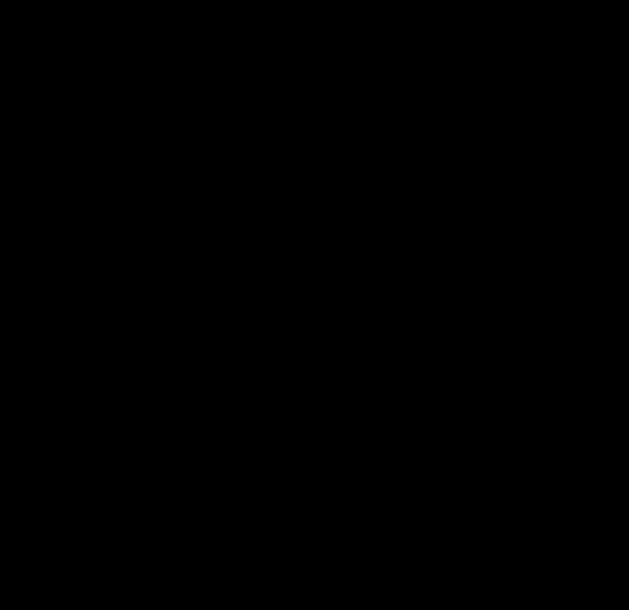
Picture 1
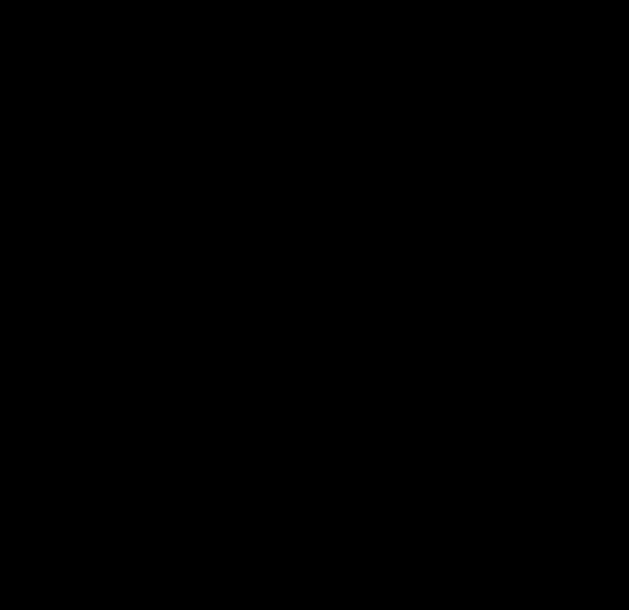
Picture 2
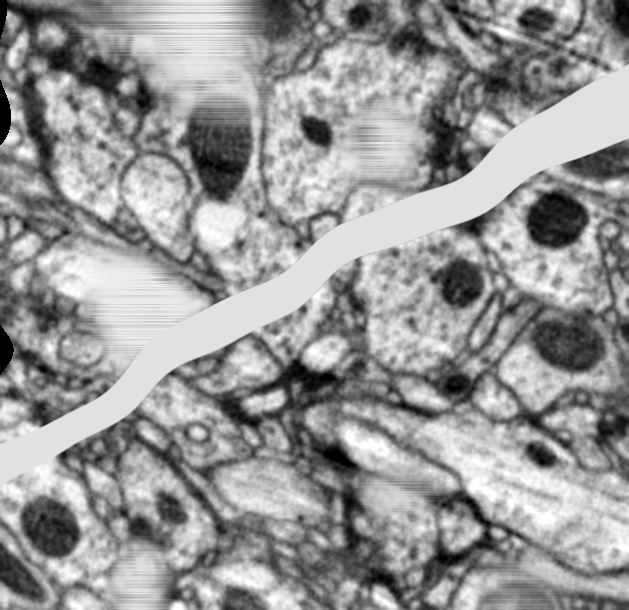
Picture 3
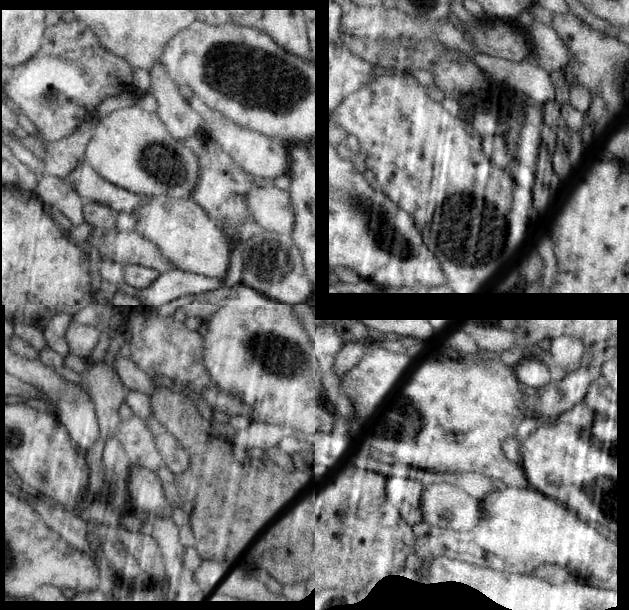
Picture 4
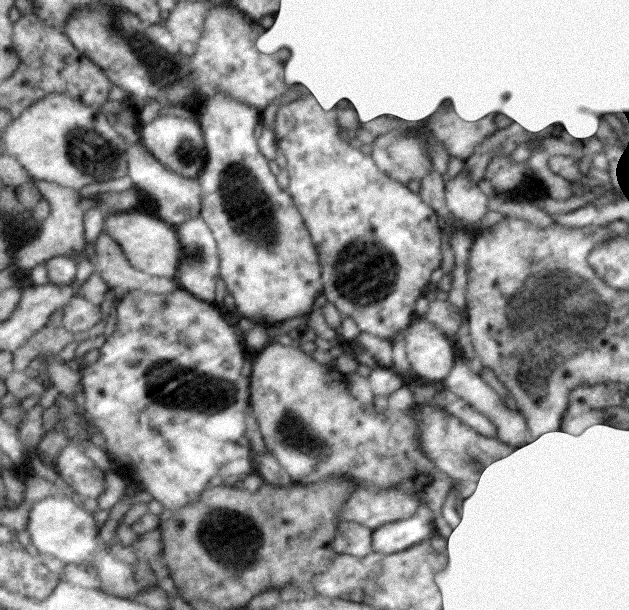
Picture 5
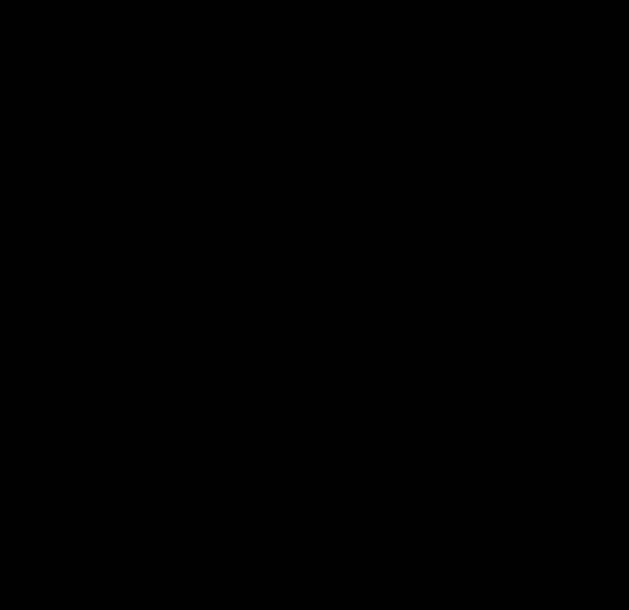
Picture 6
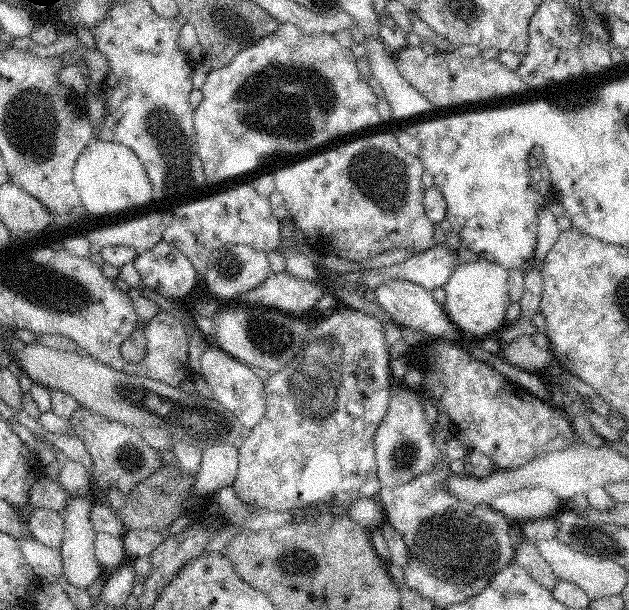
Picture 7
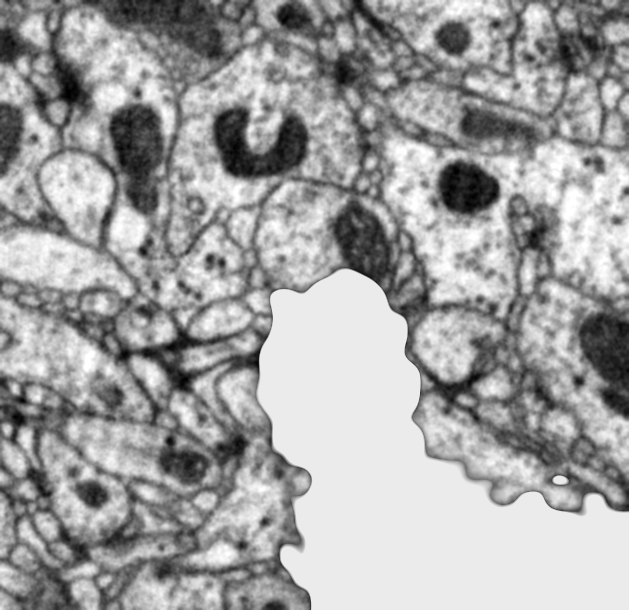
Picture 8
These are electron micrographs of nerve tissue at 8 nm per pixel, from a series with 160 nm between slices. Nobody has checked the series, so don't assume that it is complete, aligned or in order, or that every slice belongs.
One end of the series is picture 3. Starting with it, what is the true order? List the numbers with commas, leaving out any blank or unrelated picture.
3, 8, 7, 4, 5

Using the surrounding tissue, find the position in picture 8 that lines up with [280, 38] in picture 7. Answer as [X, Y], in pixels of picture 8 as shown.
[253, 62]

